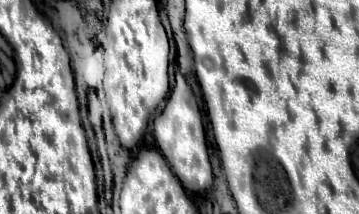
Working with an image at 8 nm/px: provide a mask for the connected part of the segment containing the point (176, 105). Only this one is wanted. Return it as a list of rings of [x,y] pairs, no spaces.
[[[180,73],[176,75],[174,91],[170,93],[162,115],[158,115],[154,121],[154,138],[157,149],[166,157],[168,165],[172,167],[172,171],[188,191],[200,193],[204,189],[210,189],[212,167],[210,167],[208,149],[206,149],[206,135],[204,135],[200,105],[192,87]]]

